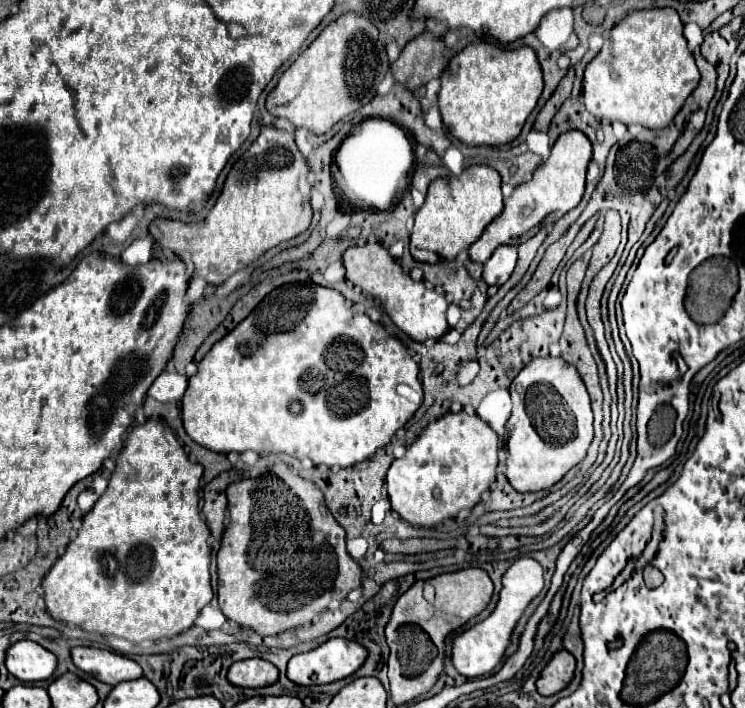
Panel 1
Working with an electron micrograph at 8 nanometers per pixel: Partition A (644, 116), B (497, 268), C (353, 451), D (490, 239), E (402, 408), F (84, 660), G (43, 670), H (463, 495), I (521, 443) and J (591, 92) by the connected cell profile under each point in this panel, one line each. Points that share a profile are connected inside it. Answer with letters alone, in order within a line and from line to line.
A J
B
C E
D
F
G
H
I

